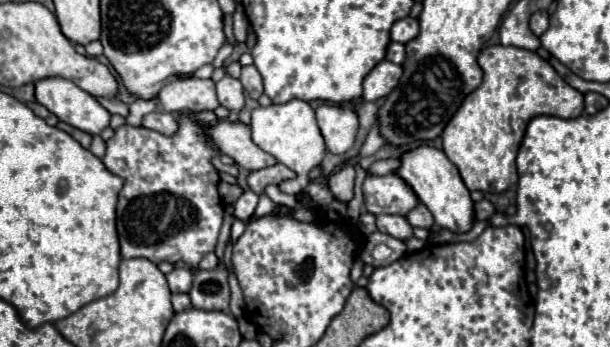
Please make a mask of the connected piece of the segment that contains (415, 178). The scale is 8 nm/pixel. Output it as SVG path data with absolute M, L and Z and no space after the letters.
M428 144L408 152L402 156L402 166L398 170L398 176L404 178L420 202L434 214L434 220L440 228L450 230L454 234L464 234L472 228L474 224L474 202L470 198L470 190L460 178L458 168L446 158L442 150L436 150Z

